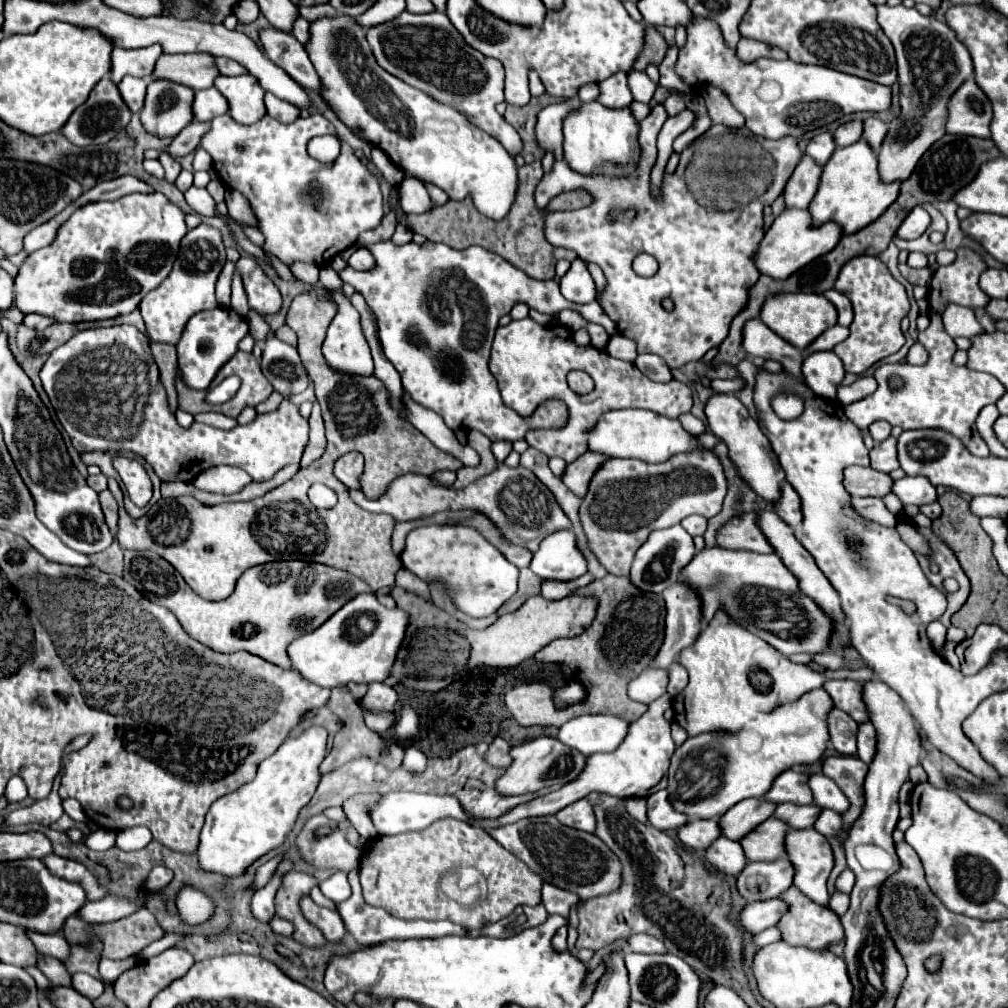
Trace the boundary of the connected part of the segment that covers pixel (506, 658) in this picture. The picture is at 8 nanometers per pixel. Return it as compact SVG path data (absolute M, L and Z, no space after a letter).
M393 587L395 603L411 615L403 647L399 649L393 665L393 677L399 677L403 685L417 691L441 691L449 683L457 681L467 669L477 665L489 667L515 667L533 657L539 649L559 637L573 637L583 633L595 617L595 601L591 597L569 595L559 601L547 601L541 595L529 597L517 611L499 617L483 631L475 631L439 609L433 601L427 601L411 591Z

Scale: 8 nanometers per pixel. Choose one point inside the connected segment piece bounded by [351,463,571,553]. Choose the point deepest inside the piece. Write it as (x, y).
(512, 498)

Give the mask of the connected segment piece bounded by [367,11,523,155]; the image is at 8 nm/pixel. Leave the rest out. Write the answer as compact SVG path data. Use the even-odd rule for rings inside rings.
M403 11L399 17L395 17L395 21L385 21L383 25L375 25L375 27L367 29L367 41L373 49L377 63L385 71L403 79L411 87L425 91L427 95L435 97L437 101L459 109L469 119L475 119L473 125L477 125L483 131L489 131L489 135L495 137L511 155L521 151L523 143L521 143L519 133L495 111L495 105L503 101L503 77L505 77L503 65L497 59L485 57L483 53L469 47L465 43L465 39L461 37L461 33L451 25L445 11L433 11L433 13L425 13L425 15L415 15L415 13Z

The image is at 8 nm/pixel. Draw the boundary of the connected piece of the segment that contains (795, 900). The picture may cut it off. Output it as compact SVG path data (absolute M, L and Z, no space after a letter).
M795 887L787 889L781 897L789 905L789 911L779 921L783 941L809 949L827 949L827 945L843 939L841 921L829 907L813 903Z

